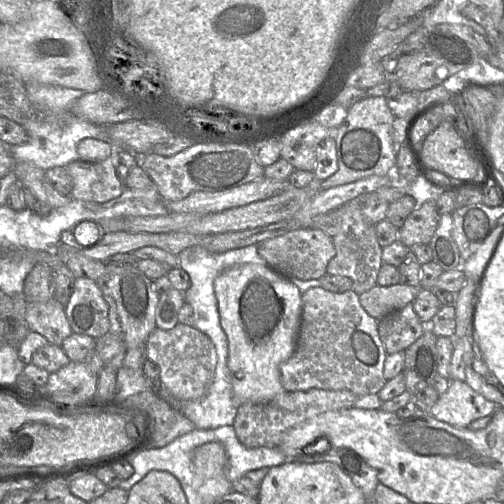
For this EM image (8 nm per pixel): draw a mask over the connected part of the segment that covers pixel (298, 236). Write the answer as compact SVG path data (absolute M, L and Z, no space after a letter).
M316 228L293 230L284 235L261 241L256 246L267 266L280 276L303 281L321 279L325 276L327 266L336 254L332 237Z

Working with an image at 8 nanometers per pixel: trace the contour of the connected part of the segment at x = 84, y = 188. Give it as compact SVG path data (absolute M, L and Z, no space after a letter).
M119 151L103 161L87 162L81 159L65 167L72 178L71 198L104 203L119 197L125 185L117 175Z

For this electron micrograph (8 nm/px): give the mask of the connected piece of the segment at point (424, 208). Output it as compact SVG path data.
M435 201L423 203L406 218L399 229L399 240L408 248L416 244L429 244L438 227L440 216Z

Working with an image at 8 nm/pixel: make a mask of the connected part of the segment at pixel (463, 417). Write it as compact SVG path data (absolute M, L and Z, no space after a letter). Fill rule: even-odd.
M451 380L448 390L439 396L429 415L454 427L467 428L477 419L492 416L497 407L465 381Z

